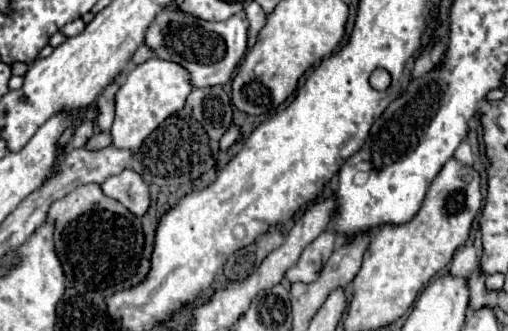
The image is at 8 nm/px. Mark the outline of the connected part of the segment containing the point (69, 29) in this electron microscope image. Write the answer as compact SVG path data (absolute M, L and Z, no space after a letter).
M77 18L77 20L73 20L73 22L69 22L69 24L65 24L59 32L65 36L65 38L71 38L71 36L77 36L77 34L81 34L83 32L83 28L85 28L85 22L83 22L83 18Z

